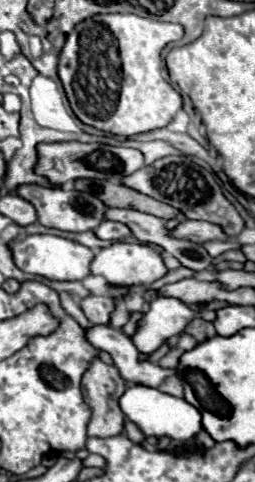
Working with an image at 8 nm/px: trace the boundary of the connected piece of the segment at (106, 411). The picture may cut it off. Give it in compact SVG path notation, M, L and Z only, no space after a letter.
M95 358L89 370L83 374L85 402L91 406L89 436L109 438L123 432L125 414L119 408L119 398L125 392L125 382L113 364L105 364Z

